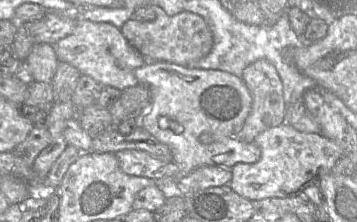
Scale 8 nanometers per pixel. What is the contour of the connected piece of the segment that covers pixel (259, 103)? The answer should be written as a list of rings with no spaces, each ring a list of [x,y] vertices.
[[[265,59],[248,65],[241,78],[252,96],[252,106],[238,137],[252,142],[261,132],[285,122],[283,86],[277,70]]]

